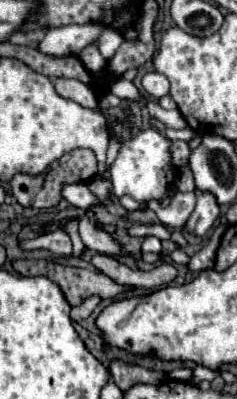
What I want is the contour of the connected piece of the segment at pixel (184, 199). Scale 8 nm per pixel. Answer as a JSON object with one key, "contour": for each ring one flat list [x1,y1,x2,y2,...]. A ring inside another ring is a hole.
{"contour":[[176,192,168,206,160,206,158,201,151,200,147,207,156,212,166,228,184,228,194,210,194,204,196,198,192,192]]}

